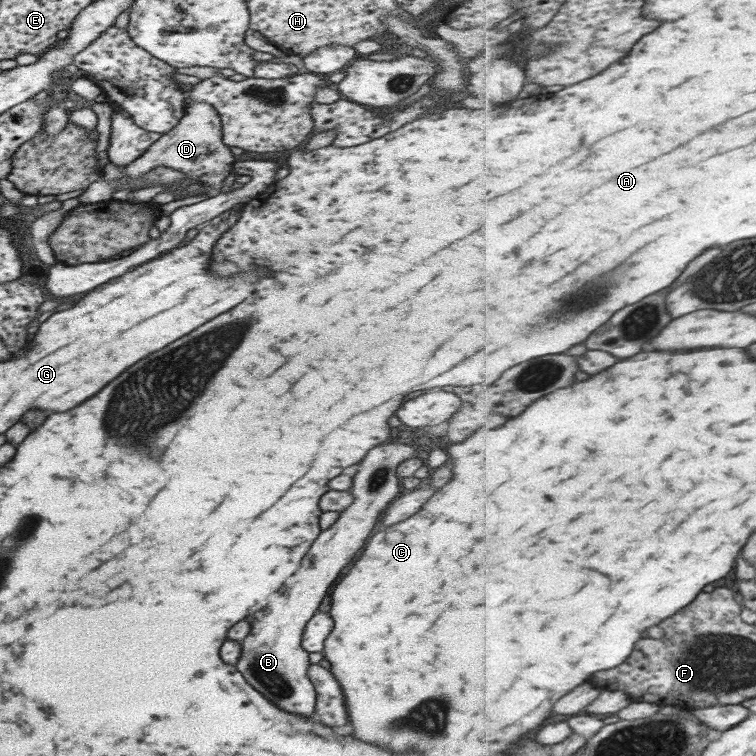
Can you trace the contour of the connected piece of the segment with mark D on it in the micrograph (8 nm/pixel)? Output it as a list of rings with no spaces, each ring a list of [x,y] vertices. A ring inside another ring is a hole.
[[[187,102],[184,108],[184,115],[180,121],[171,130],[163,133],[155,142],[152,142],[143,154],[135,157],[135,160],[129,161],[122,166],[119,172],[122,173],[120,179],[106,181],[103,179],[94,180],[89,186],[83,189],[77,200],[80,204],[95,204],[108,201],[116,197],[116,191],[121,184],[129,182],[131,178],[136,178],[140,174],[149,172],[154,166],[166,166],[173,170],[182,172],[184,176],[191,180],[198,181],[205,186],[203,192],[196,195],[176,199],[157,206],[159,215],[168,216],[178,207],[194,204],[211,197],[214,193],[223,188],[223,180],[232,170],[232,163],[237,158],[237,153],[230,147],[225,146],[222,141],[222,126],[220,125],[219,115],[212,106],[206,103]]]

